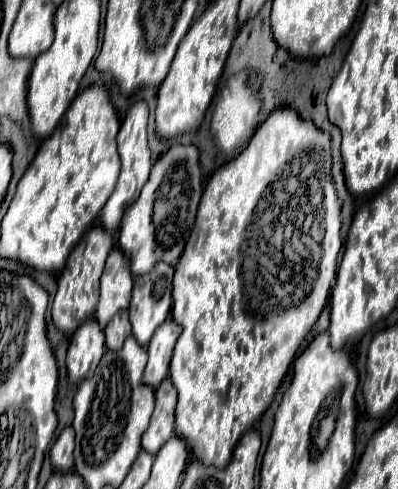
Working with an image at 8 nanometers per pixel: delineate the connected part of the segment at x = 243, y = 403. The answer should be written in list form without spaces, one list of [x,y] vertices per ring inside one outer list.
[[[291,106],[275,108],[269,114],[269,118],[255,130],[255,136],[251,138],[251,144],[247,144],[247,148],[235,160],[217,168],[211,174],[211,178],[207,180],[207,186],[205,186],[201,202],[199,202],[195,228],[191,230],[191,236],[185,244],[183,256],[179,258],[179,262],[175,266],[173,310],[171,310],[171,314],[173,314],[173,320],[183,328],[183,332],[181,332],[177,344],[175,344],[173,360],[171,360],[171,368],[169,368],[169,376],[175,384],[177,394],[179,394],[179,402],[177,402],[175,408],[175,434],[181,436],[187,442],[187,446],[191,448],[193,458],[199,460],[201,464],[209,464],[209,466],[217,466],[217,468],[227,466],[229,460],[231,460],[231,452],[233,452],[235,444],[239,442],[239,438],[249,428],[253,428],[253,424],[261,418],[261,414],[271,404],[273,394],[277,392],[283,376],[287,374],[289,364],[295,358],[295,352],[299,350],[303,338],[309,334],[309,330],[317,322],[317,318],[319,318],[319,314],[321,314],[321,310],[327,302],[331,282],[333,282],[335,270],[337,270],[339,226],[341,226],[341,202],[337,198],[335,184],[333,184],[333,178],[331,178],[331,140],[329,140],[329,134],[319,130],[311,120],[301,120],[301,116]]]

